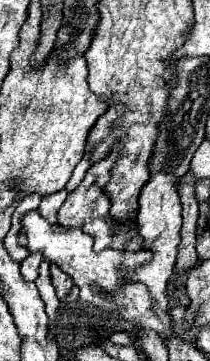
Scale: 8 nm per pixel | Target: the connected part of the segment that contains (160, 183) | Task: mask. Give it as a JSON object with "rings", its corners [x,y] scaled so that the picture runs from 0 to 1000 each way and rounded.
{"rings":[[[743,479],[714,490],[714,507],[667,535],[667,590],[657,590],[657,645],[686,668],[676,690],[714,695],[733,712],[714,729],[676,734],[657,751],[619,756],[619,778],[686,784],[714,806],[714,823],[733,834],[733,867],[762,878],[762,889],[800,889],[800,823],[790,801],[819,767],[829,723],[838,723],[838,684],[857,673],[857,623],[867,623],[867,562],[857,540],[829,507],[819,479]]]}

